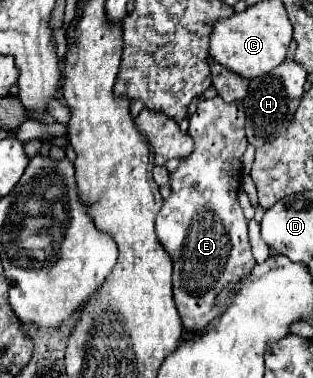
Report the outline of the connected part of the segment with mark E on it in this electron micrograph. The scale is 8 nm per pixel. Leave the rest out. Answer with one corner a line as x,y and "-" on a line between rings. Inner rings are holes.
221,97
201,99
197,111
189,117
189,123
189,133
195,141
195,147
169,175
171,195
163,201
163,207
157,215
157,237
173,259
173,297
183,327
187,331
201,331
221,313
221,307
215,303
219,293
227,289
229,283
239,283
255,267
255,259
247,239
247,219
237,199
241,183
235,175
235,167
241,167
241,155
247,149
243,105
225,103

